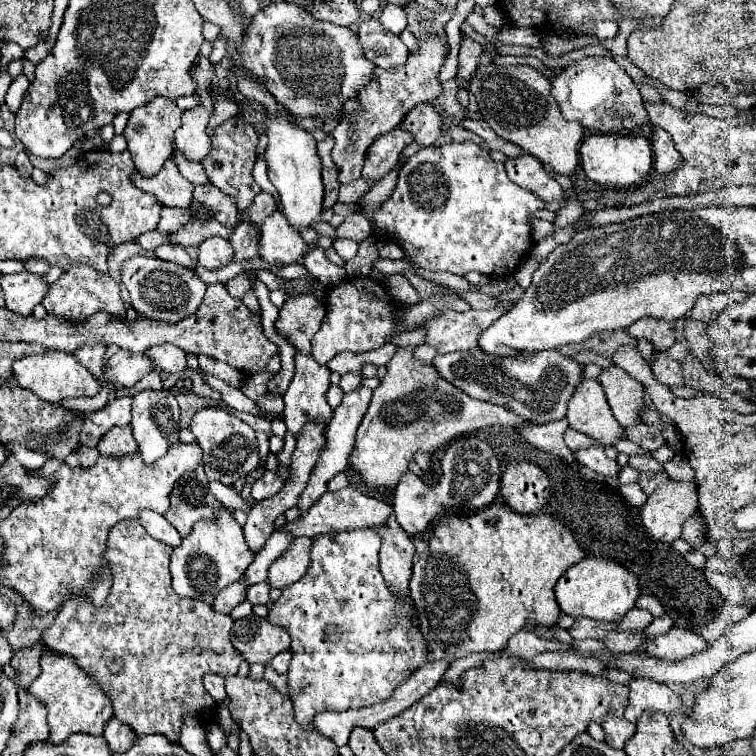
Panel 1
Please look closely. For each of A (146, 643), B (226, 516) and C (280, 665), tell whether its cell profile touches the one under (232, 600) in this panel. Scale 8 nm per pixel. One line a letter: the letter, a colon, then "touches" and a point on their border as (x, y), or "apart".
A: touches (218, 611)
B: touches (226, 586)
C: apart

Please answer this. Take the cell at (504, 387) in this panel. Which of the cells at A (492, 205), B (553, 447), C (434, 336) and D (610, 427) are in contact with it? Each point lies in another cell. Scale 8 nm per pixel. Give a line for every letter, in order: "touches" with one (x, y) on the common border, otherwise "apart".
A: apart
B: touches (547, 423)
C: touches (459, 351)
D: touches (571, 397)

